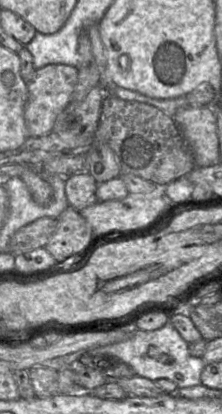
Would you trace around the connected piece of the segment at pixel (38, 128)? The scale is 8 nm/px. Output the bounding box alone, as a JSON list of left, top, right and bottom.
[24,64,77,137]

